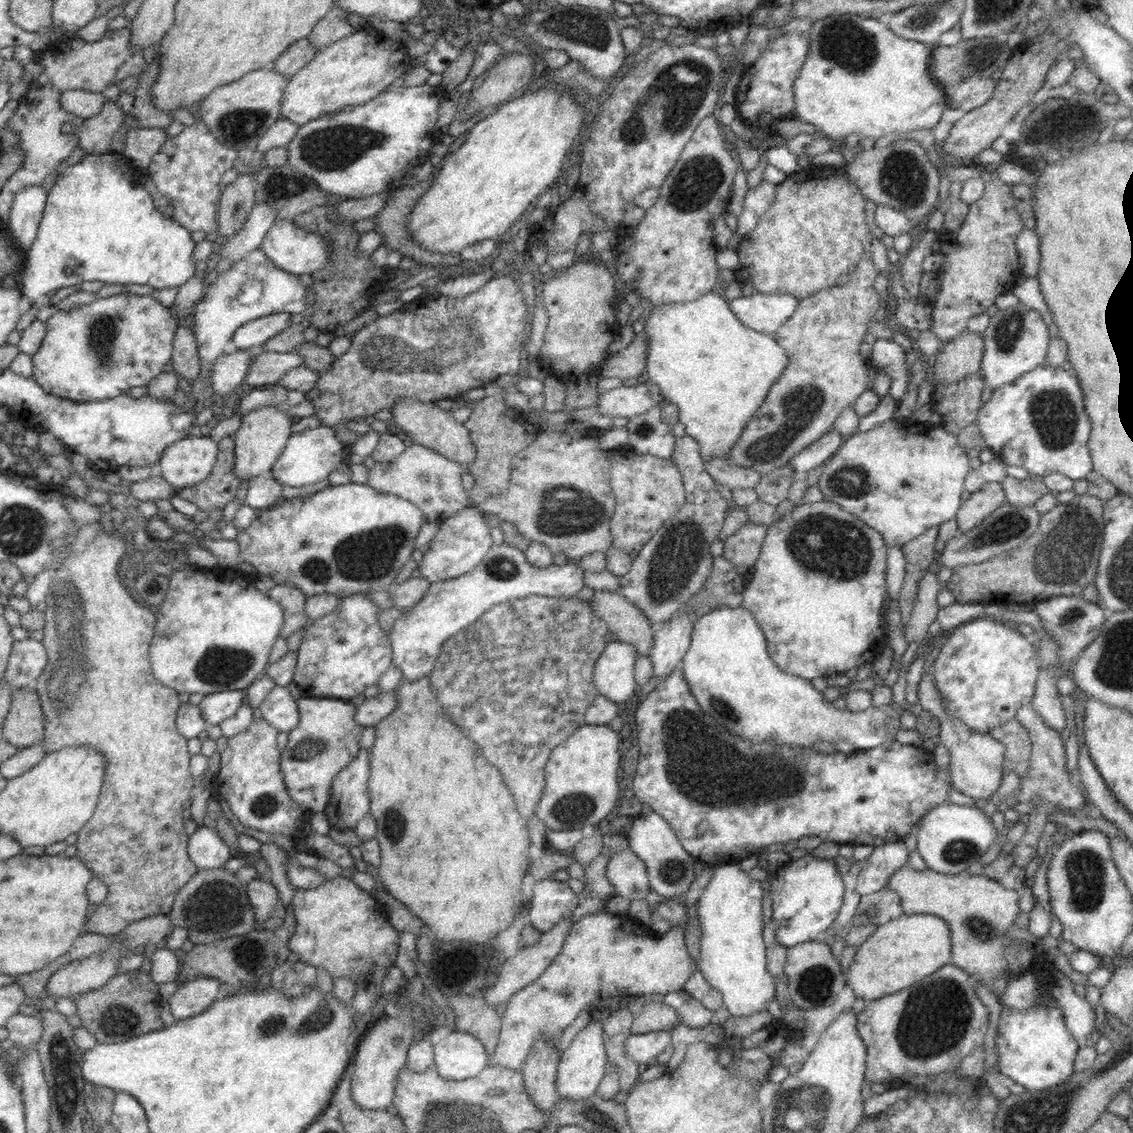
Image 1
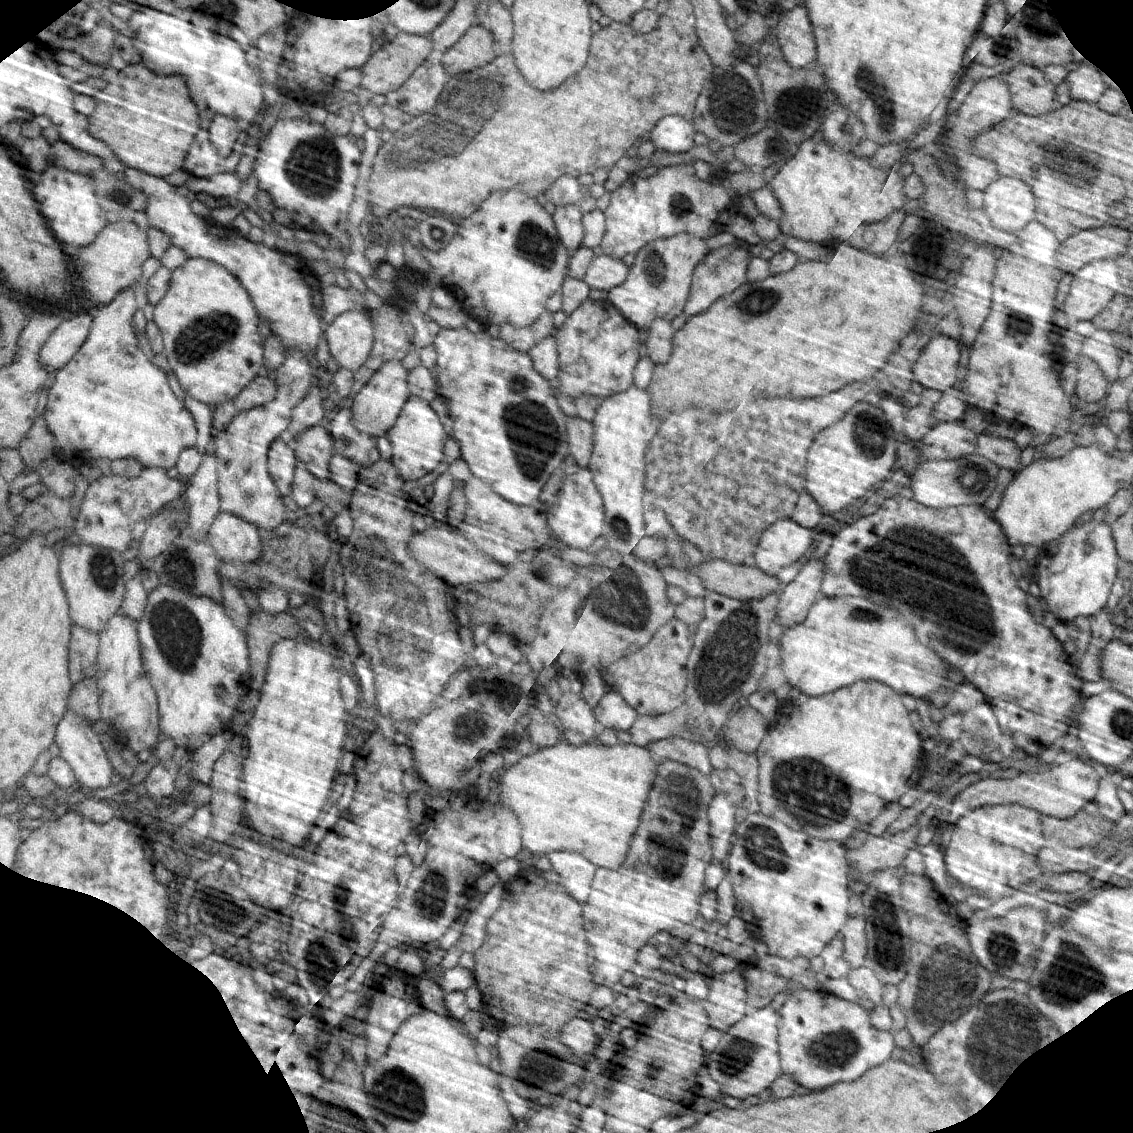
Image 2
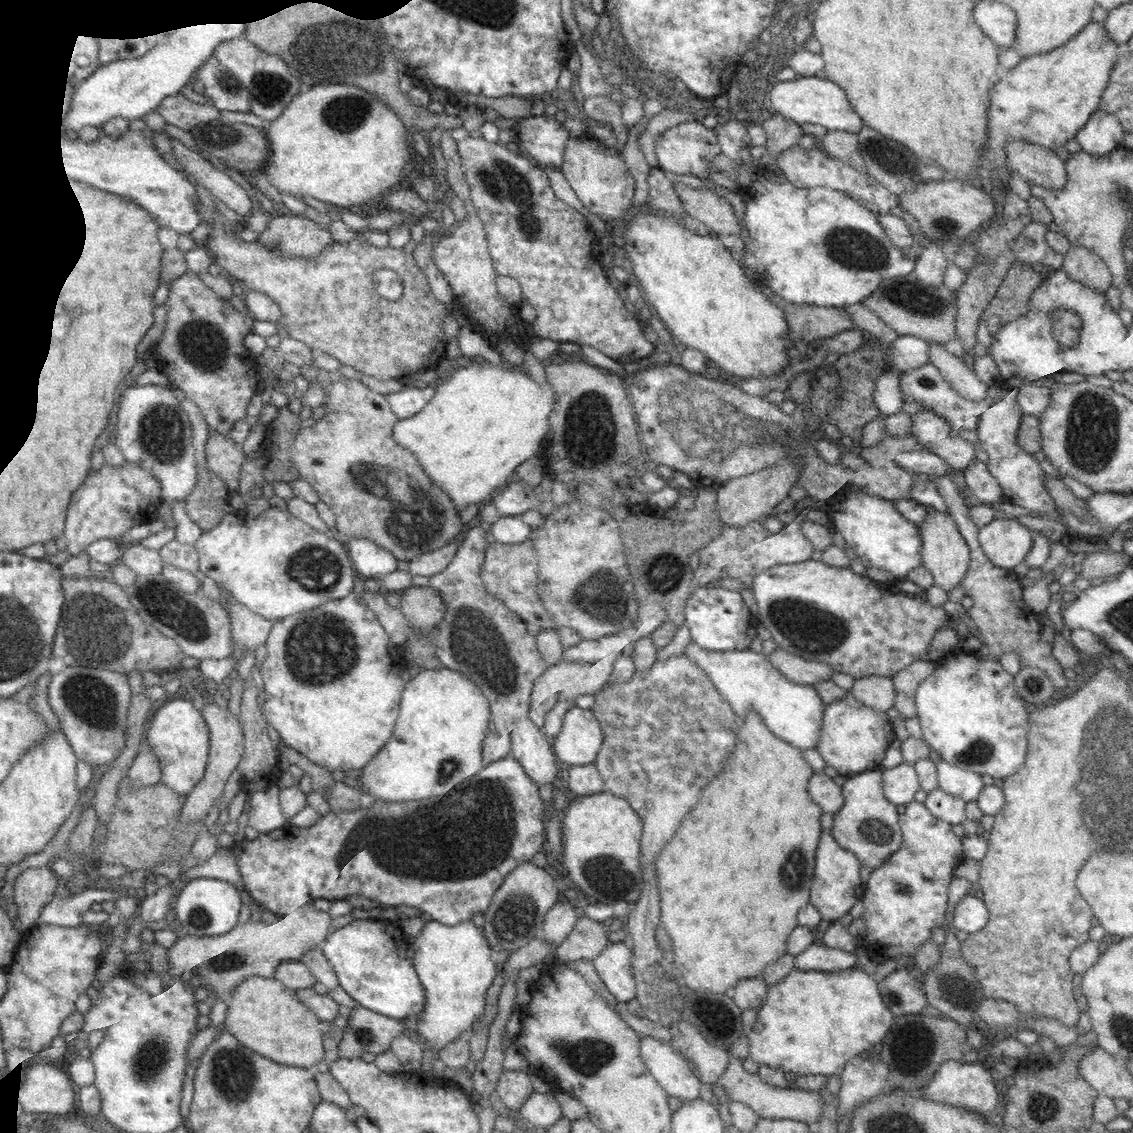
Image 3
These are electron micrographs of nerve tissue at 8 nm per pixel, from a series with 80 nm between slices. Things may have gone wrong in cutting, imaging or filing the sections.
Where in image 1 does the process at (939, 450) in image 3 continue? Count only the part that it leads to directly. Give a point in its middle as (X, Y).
(269, 367)

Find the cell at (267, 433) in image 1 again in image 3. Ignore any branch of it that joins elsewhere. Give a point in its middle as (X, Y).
(945, 554)

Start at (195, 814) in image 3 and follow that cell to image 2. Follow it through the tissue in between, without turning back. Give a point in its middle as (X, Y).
(1061, 790)

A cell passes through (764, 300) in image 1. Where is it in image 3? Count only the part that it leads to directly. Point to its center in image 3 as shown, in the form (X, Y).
(409, 402)

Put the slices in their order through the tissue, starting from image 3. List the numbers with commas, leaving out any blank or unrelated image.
3, 2, 1

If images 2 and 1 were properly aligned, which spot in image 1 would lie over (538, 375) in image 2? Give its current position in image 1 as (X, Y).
(323, 593)

